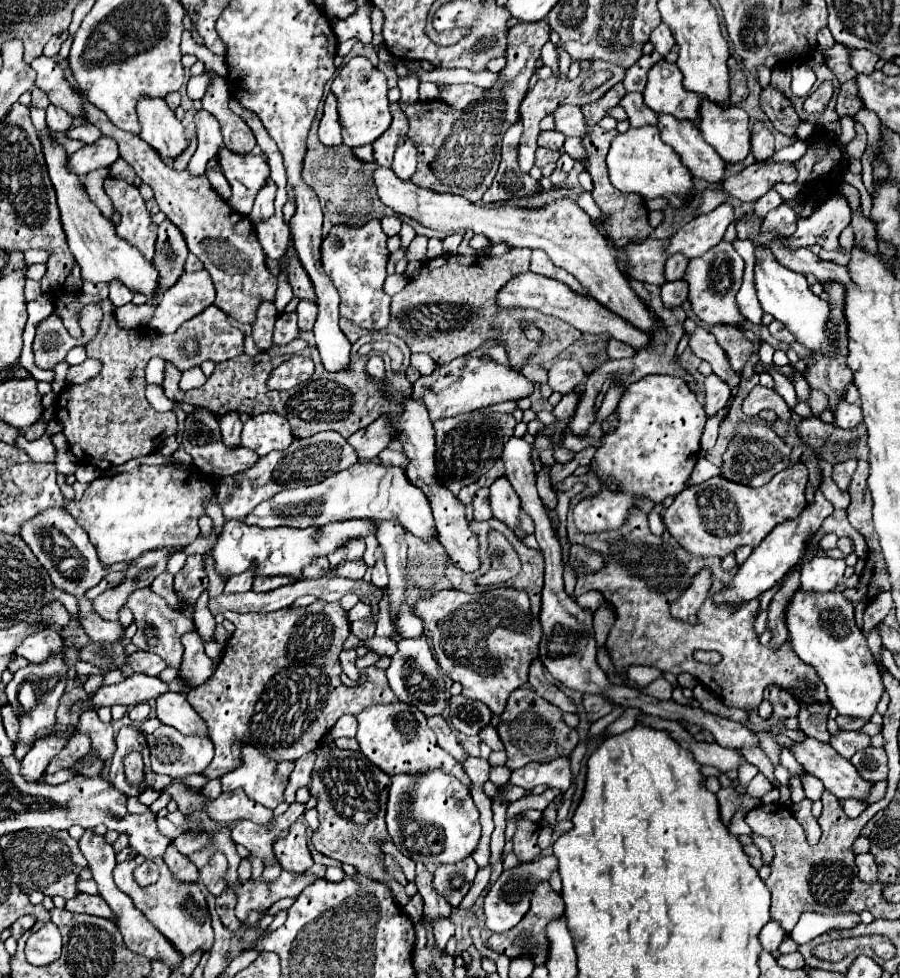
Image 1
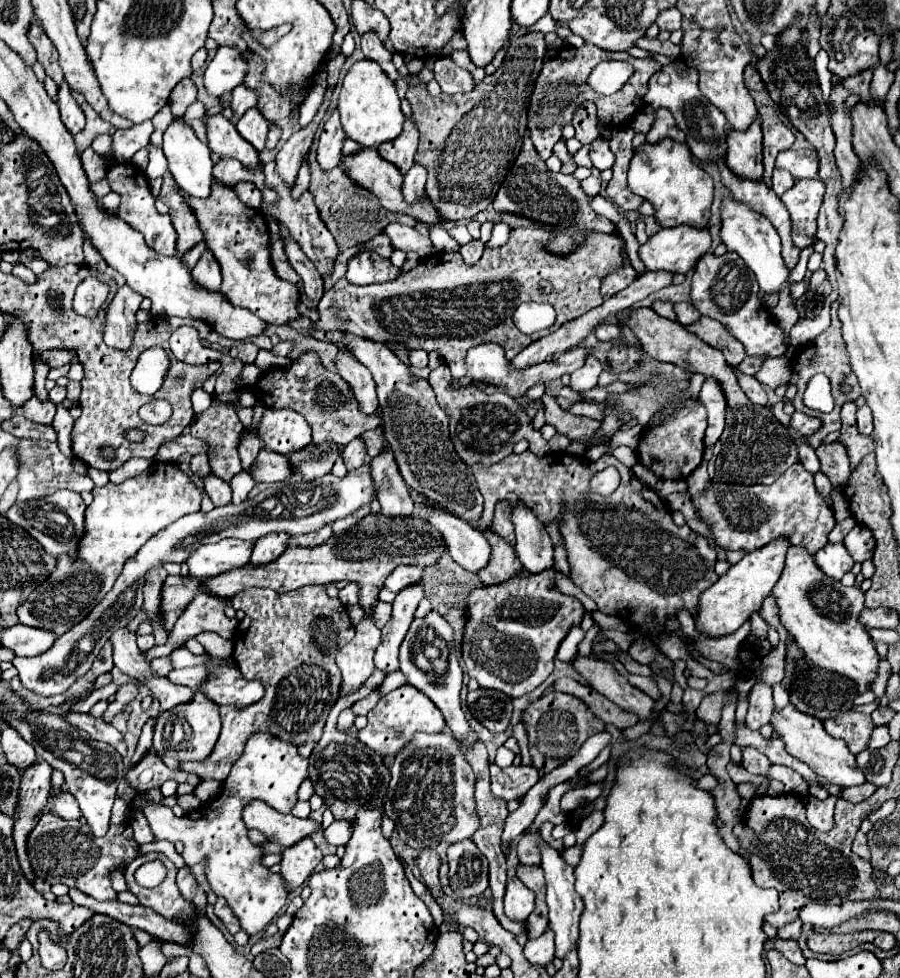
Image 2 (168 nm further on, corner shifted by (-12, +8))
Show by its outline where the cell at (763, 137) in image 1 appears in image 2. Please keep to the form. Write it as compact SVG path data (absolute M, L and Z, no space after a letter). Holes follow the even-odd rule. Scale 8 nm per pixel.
M761 107L759 119L763 131L763 165L765 165L763 181L767 187L771 187L771 171L775 167L775 157L793 145L795 135L783 125L773 107Z

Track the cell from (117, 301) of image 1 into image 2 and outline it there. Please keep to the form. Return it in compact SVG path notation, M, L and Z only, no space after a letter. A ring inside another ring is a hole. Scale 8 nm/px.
M123 285L119 287L117 295L105 309L105 327L103 327L103 341L119 351L125 351L131 347L137 321L135 313L139 311L143 297L133 291L131 287Z

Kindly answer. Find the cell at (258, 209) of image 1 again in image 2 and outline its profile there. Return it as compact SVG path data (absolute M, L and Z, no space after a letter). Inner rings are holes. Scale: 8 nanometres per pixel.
M327 89L325 91L325 97L323 97L323 103L317 111L317 115L313 117L313 121L307 125L307 127L301 127L295 135L289 137L289 141L279 149L275 161L277 161L277 171L279 175L287 181L287 183L293 183L297 179L297 171L299 171L299 165L303 161L303 157L307 155L311 143L313 143L313 137L315 137L315 131L319 127L319 123L323 121L323 115L329 107L329 101L331 101L331 93L333 89Z

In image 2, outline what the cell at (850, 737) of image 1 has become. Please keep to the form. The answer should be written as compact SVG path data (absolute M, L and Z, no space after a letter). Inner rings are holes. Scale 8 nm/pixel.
M853 709L845 711L837 717L823 719L823 725L831 737L843 739L853 755L857 755L865 749L865 745L871 737L871 731L875 729L871 715L865 715L865 713L853 711Z

